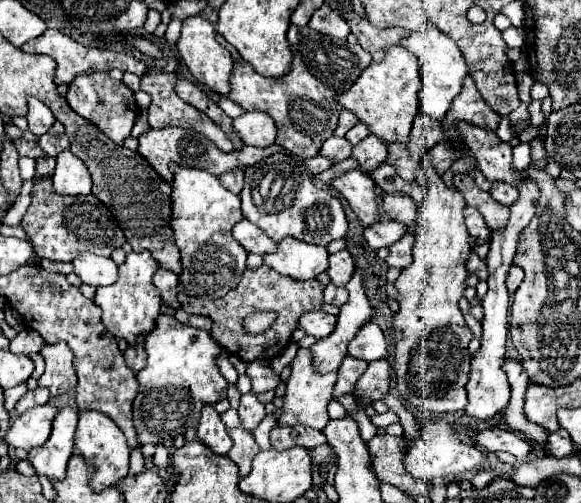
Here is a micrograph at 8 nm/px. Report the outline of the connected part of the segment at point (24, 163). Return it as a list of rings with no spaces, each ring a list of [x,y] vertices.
[[[21,157],[19,159],[19,169],[23,179],[33,179],[35,177],[35,159],[31,157]]]

